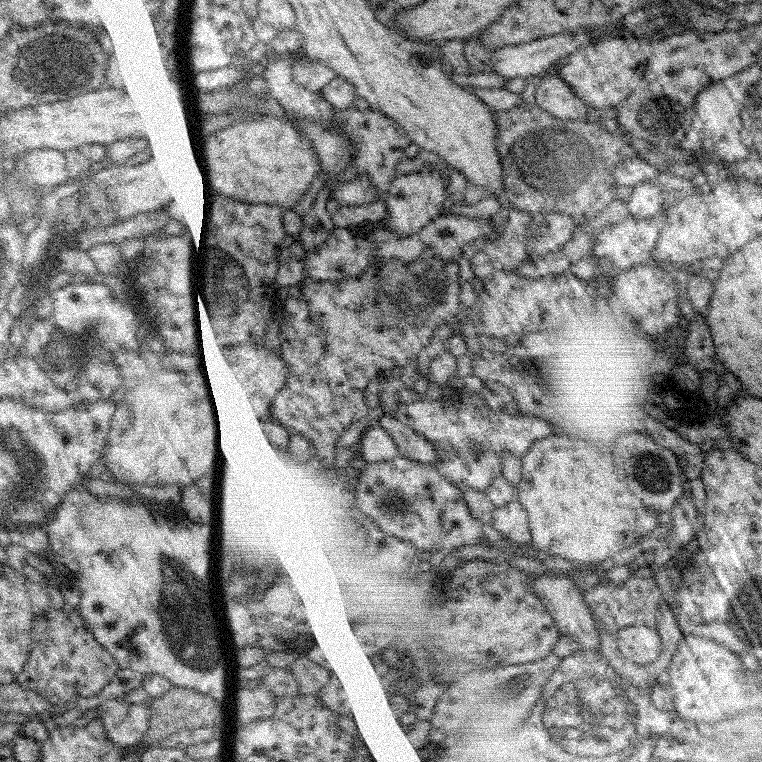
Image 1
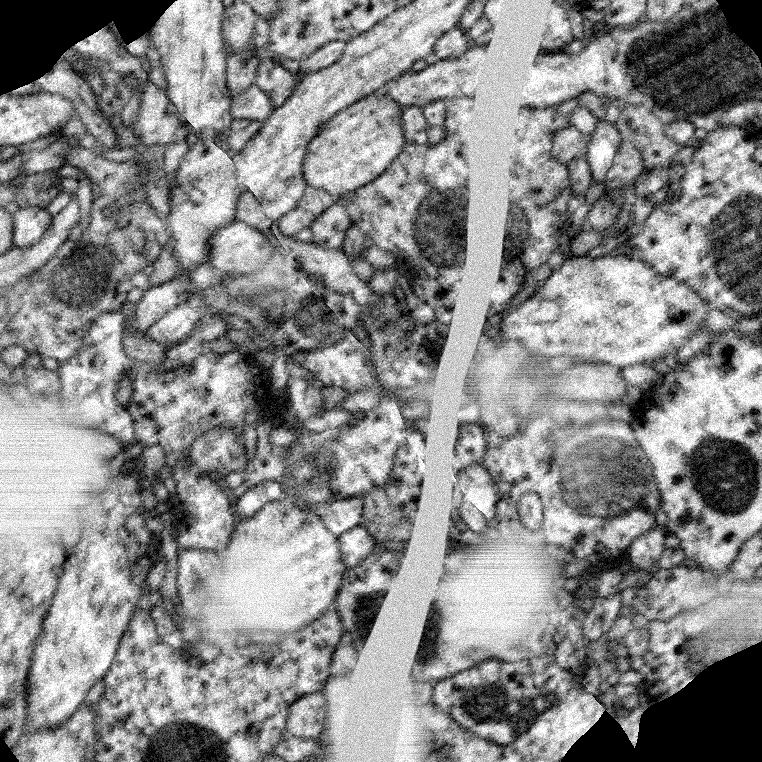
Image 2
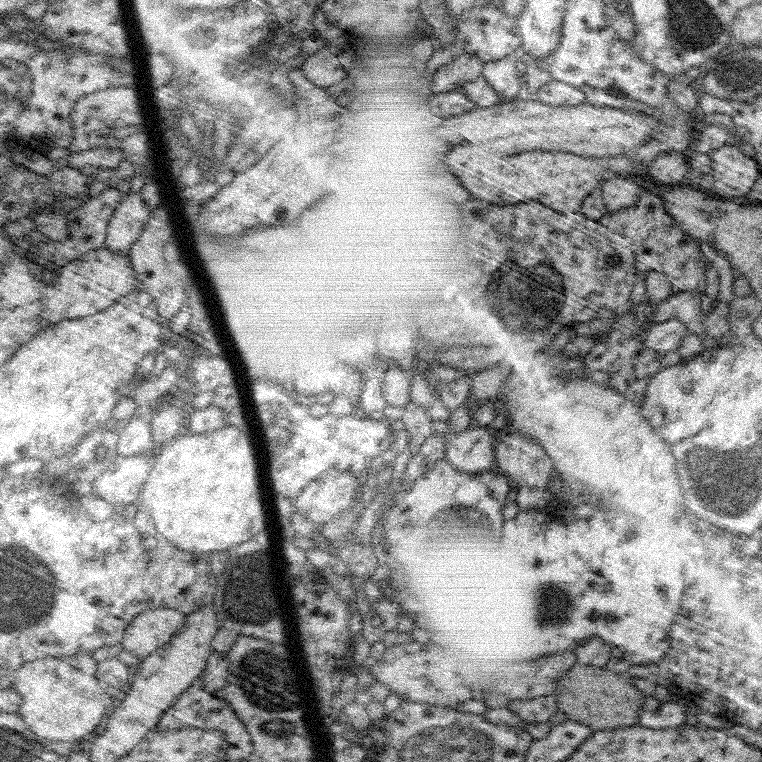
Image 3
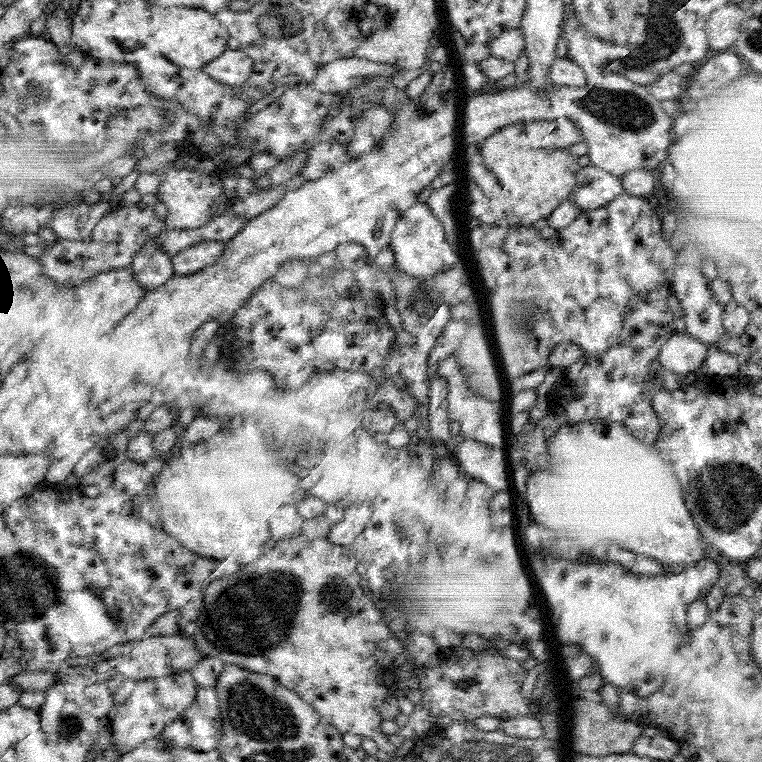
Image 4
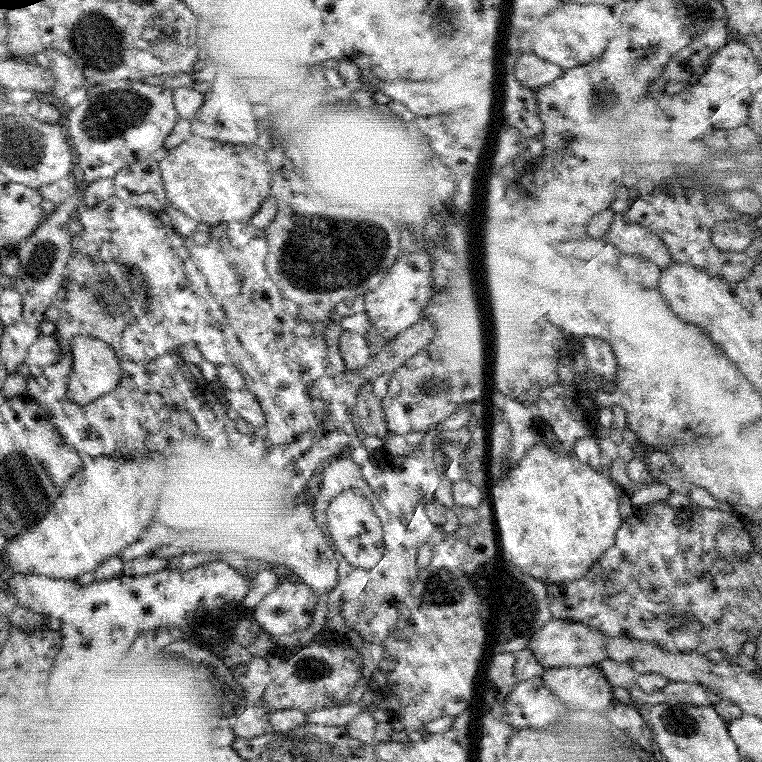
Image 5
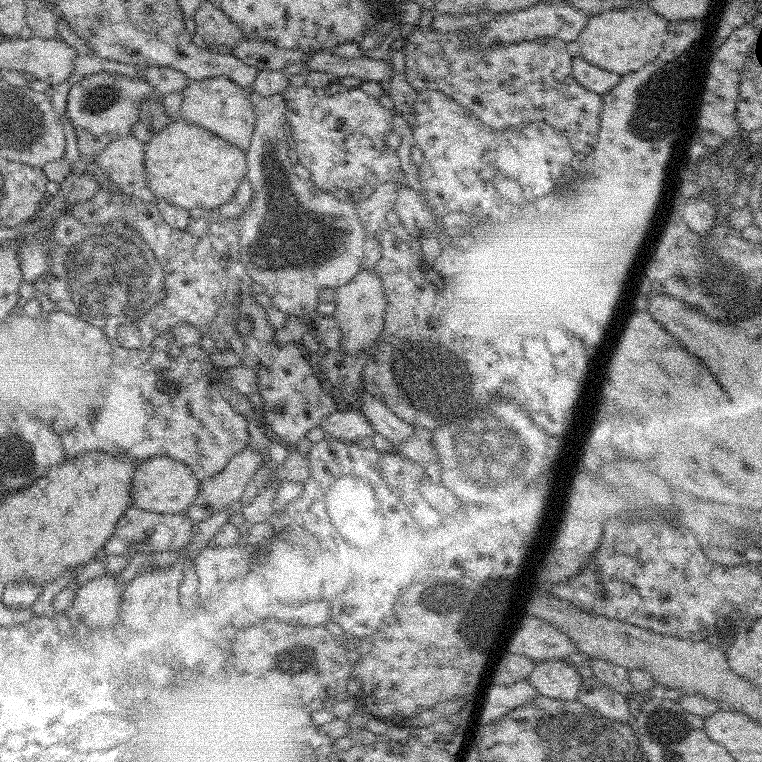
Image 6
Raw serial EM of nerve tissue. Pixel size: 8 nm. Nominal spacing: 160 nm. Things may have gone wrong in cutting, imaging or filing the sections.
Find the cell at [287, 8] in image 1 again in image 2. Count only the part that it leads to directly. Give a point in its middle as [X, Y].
[238, 19]

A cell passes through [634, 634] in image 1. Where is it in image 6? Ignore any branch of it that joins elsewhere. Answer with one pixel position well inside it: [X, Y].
[529, 636]

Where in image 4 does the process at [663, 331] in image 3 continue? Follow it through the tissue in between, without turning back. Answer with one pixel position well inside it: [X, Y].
[682, 354]

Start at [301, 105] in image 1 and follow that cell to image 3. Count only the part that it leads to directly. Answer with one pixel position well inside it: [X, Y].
[502, 74]

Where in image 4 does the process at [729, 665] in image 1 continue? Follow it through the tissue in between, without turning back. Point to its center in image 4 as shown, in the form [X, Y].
[51, 745]

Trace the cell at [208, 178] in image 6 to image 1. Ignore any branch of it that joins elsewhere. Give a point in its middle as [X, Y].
[263, 162]

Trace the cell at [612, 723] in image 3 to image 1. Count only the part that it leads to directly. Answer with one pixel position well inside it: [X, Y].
[180, 709]

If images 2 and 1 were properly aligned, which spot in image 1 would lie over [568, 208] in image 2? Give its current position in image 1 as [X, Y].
[143, 324]

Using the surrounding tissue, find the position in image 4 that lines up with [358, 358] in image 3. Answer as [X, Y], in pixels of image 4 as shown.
[410, 386]

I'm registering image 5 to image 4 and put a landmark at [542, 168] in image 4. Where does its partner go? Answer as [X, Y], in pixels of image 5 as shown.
[202, 167]

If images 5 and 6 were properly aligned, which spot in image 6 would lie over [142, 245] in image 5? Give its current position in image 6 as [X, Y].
[136, 229]

